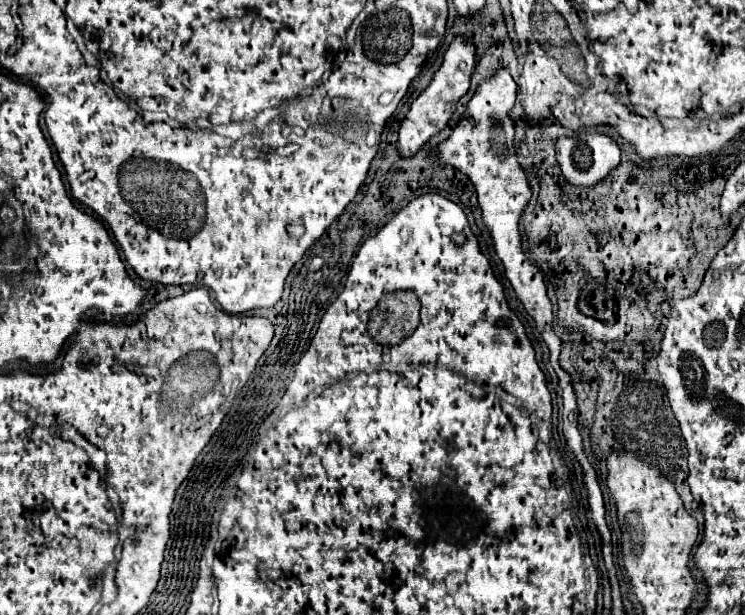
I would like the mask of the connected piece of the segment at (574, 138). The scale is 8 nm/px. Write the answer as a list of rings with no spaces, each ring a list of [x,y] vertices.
[[[580,130],[580,132],[574,132],[572,136],[562,136],[556,142],[556,160],[558,160],[558,166],[560,166],[562,176],[566,178],[566,182],[570,182],[572,186],[592,188],[598,182],[602,182],[614,168],[618,168],[618,164],[620,164],[620,148],[606,134]]]

